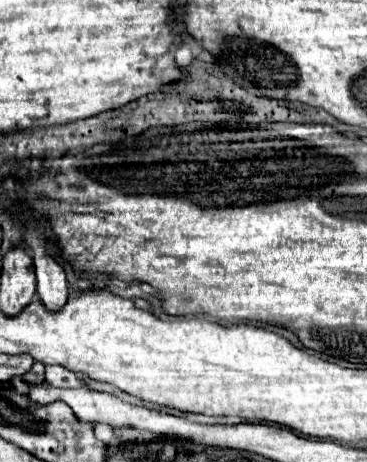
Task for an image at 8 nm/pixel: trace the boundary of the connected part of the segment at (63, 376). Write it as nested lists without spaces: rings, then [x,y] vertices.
[[[45,365],[45,381],[53,387],[81,387],[83,385],[83,379],[79,373],[73,373],[61,365]]]

